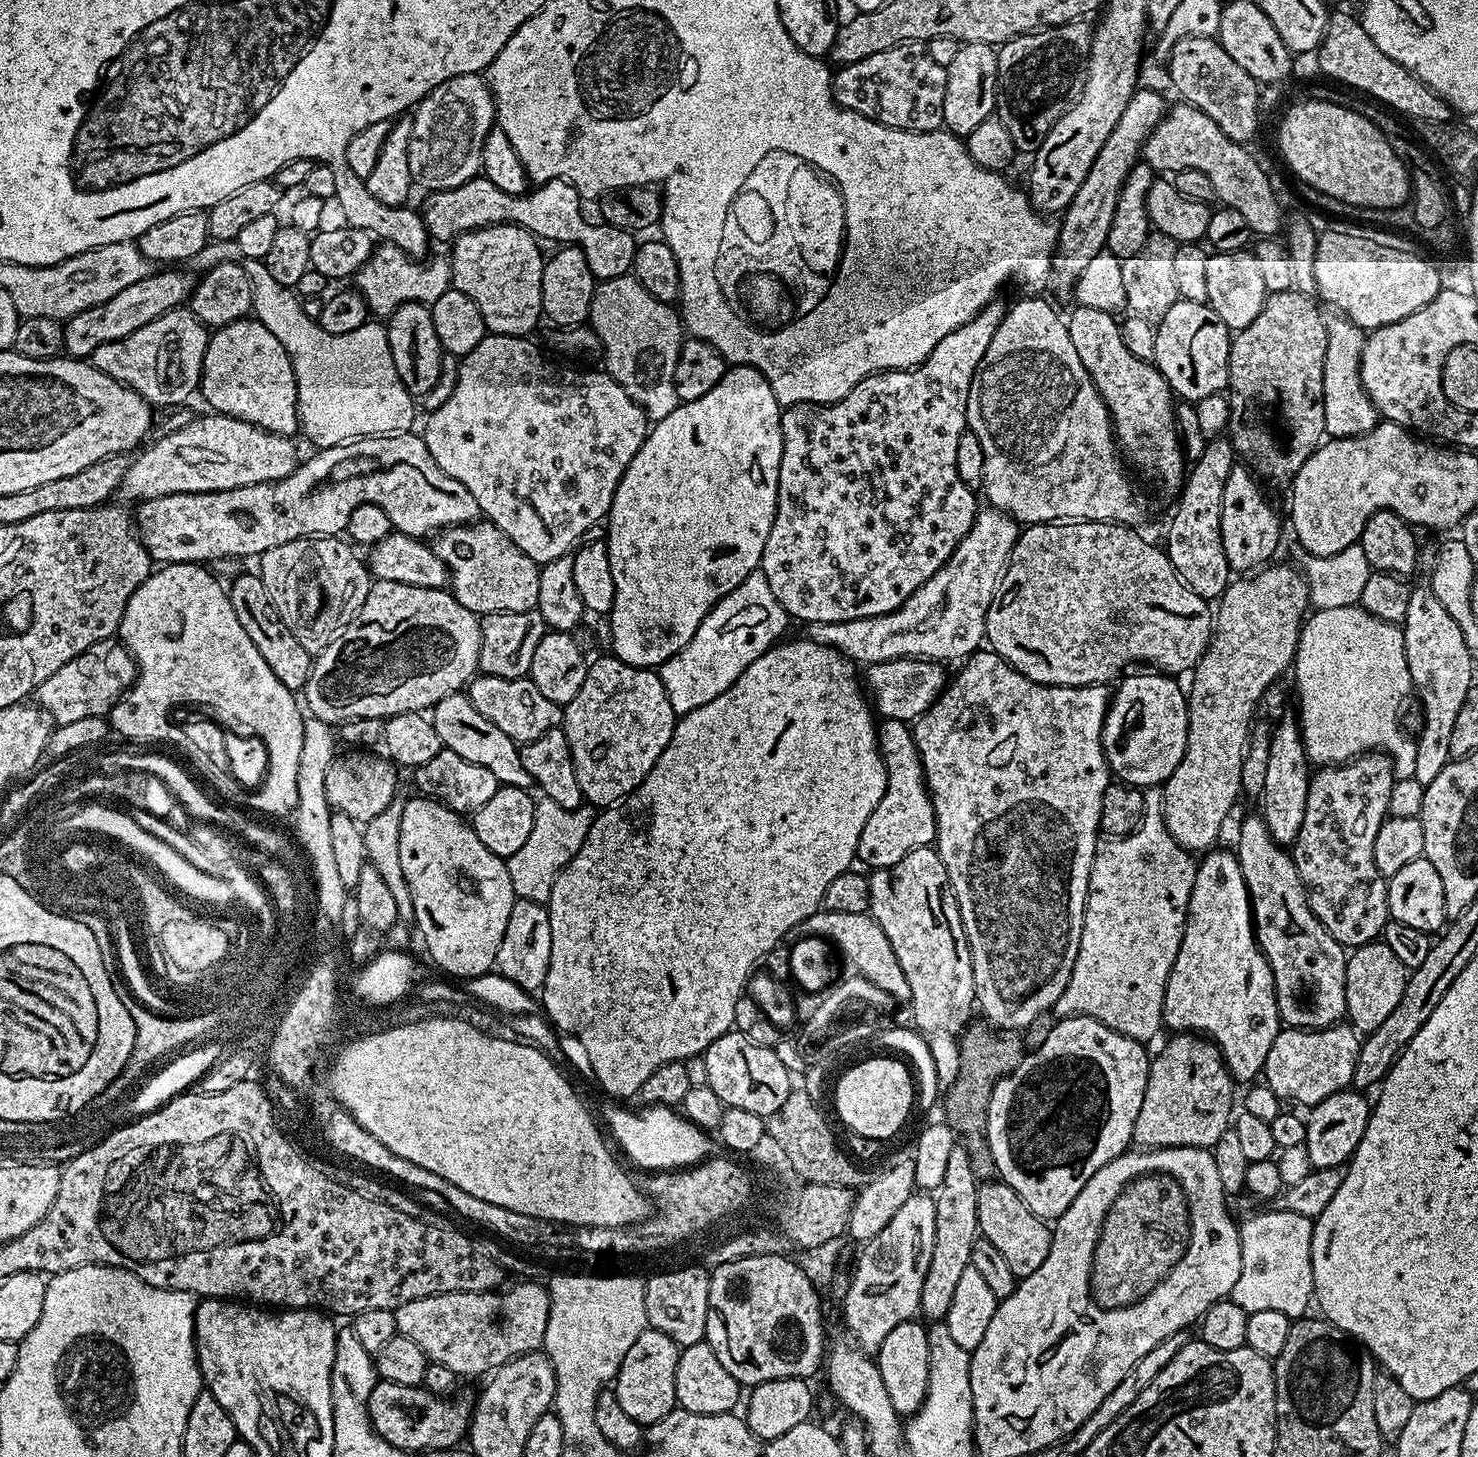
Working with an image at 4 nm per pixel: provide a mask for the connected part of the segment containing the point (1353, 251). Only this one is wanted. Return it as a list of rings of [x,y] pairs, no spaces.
[[[1332,228],[1317,235],[1314,282],[1319,299],[1351,324],[1371,330],[1390,326],[1390,322],[1402,322],[1402,318],[1414,314],[1414,310],[1422,310],[1426,302],[1440,293],[1440,272],[1430,261],[1404,248],[1379,244],[1372,237],[1375,235],[1359,236],[1356,233],[1359,231],[1348,231],[1352,232]]]

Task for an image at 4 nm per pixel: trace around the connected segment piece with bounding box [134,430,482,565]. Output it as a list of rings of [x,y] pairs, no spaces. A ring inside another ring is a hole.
[[[415,431],[390,436],[361,436],[338,446],[313,451],[309,460],[301,459],[286,478],[278,482],[262,482],[221,492],[183,492],[162,498],[139,501],[134,519],[136,531],[153,561],[166,564],[204,564],[208,560],[228,560],[231,556],[258,558],[274,546],[307,540],[309,536],[339,537],[347,529],[350,514],[363,504],[382,506],[395,531],[428,538],[446,528],[467,526],[481,519],[482,513],[474,494],[434,462],[423,435]]]

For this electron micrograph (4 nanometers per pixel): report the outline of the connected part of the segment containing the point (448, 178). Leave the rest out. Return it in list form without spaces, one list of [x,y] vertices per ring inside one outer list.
[[[462,74],[442,82],[416,105],[411,118],[408,158],[417,189],[426,188],[429,193],[448,191],[478,176],[486,134],[496,124],[496,101],[483,75]]]

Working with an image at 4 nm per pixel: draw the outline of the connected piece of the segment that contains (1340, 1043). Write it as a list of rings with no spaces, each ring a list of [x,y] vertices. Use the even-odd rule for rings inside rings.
[[[1347,1022],[1311,1030],[1285,1027],[1278,1038],[1274,1038],[1270,1054],[1266,1054],[1263,1083],[1284,1102],[1297,1100],[1305,1106],[1322,1102],[1322,1098],[1330,1098],[1330,1094],[1345,1091],[1351,1085],[1360,1042],[1361,1037],[1356,1029]]]

